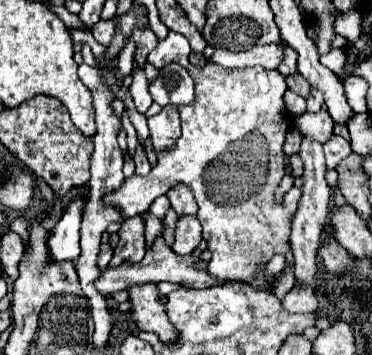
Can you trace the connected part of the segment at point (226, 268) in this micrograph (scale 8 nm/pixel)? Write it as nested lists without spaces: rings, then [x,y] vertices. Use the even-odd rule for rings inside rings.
[[[168,32],[164,40],[158,42],[158,46],[147,56],[147,62],[161,69],[171,62],[184,64],[188,72],[192,74],[194,88],[196,88],[196,102],[190,106],[178,106],[180,120],[182,120],[182,136],[180,142],[170,152],[164,152],[158,156],[158,164],[150,170],[148,176],[132,176],[126,178],[120,190],[112,192],[106,202],[112,202],[120,206],[126,218],[132,218],[136,214],[142,214],[150,208],[150,204],[166,194],[176,184],[186,184],[192,192],[198,205],[197,218],[202,222],[202,238],[208,242],[208,250],[212,252],[212,260],[208,264],[208,274],[214,278],[238,278],[242,282],[248,282],[254,288],[274,292],[276,276],[268,282],[266,280],[266,266],[274,254],[282,254],[286,258],[286,268],[294,264],[292,248],[290,248],[290,232],[292,232],[292,220],[298,210],[300,192],[286,192],[282,204],[276,204],[274,192],[286,174],[286,154],[284,154],[284,140],[286,132],[292,126],[292,118],[284,104],[284,92],[286,76],[278,70],[264,70],[262,66],[252,68],[222,68],[214,62],[208,62],[204,68],[192,66],[188,62],[190,44],[188,40],[178,32]]]

